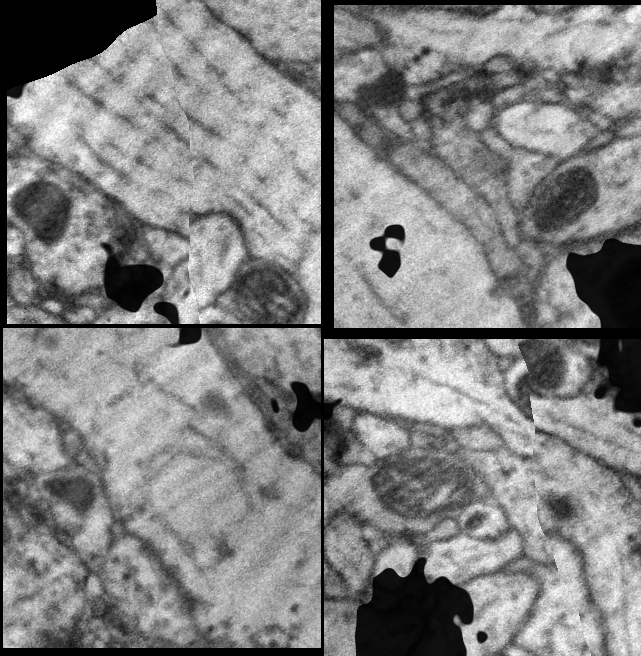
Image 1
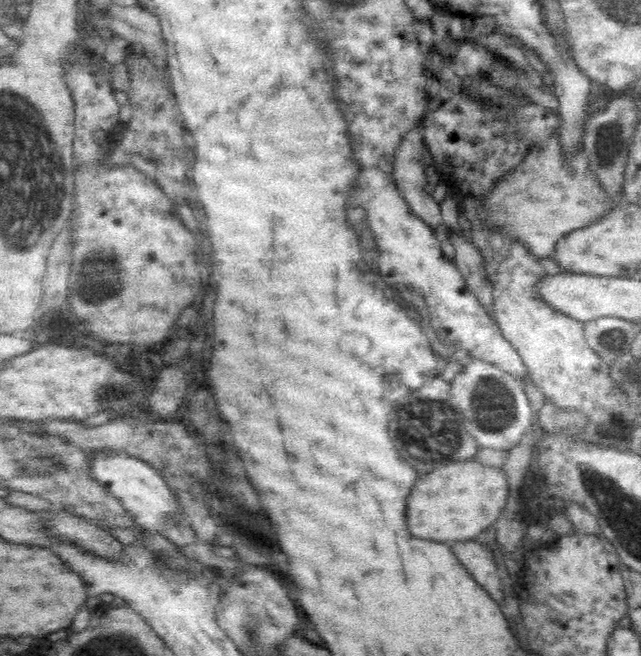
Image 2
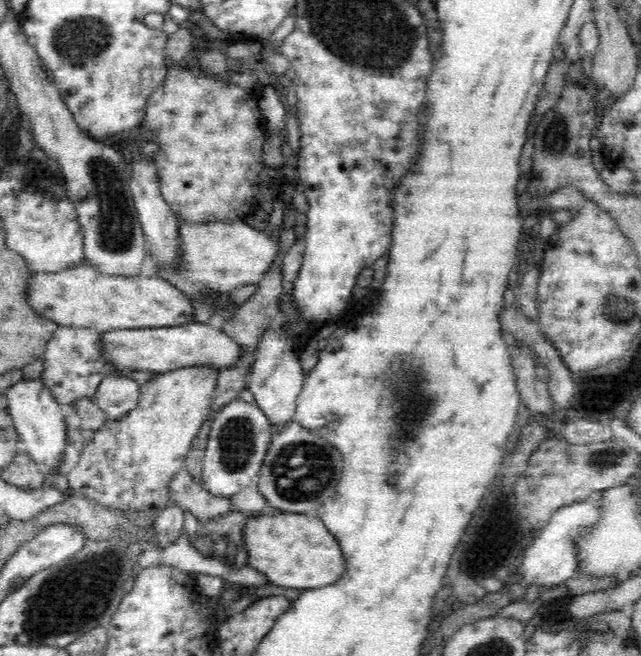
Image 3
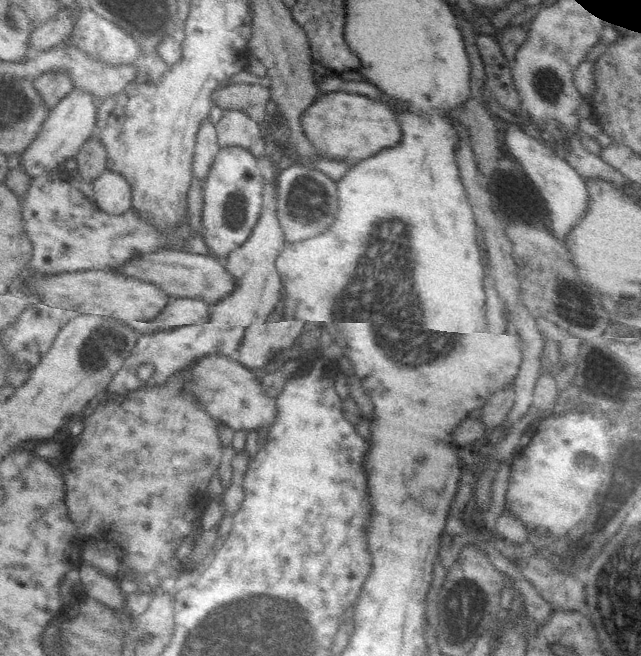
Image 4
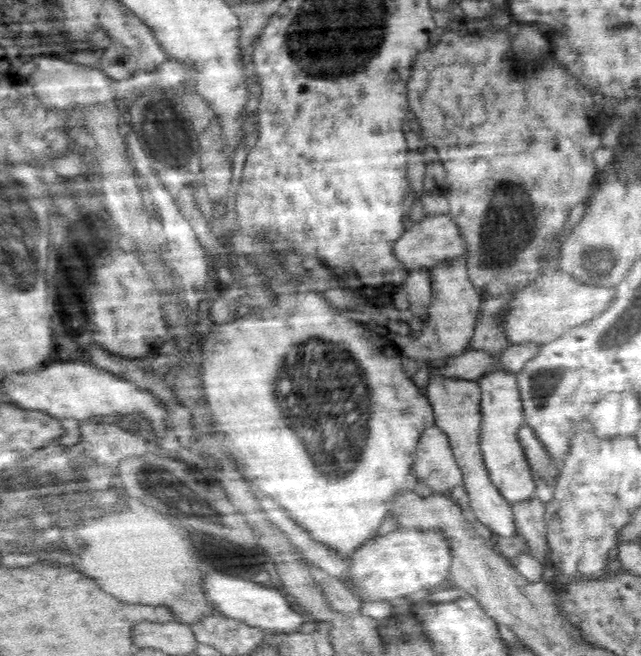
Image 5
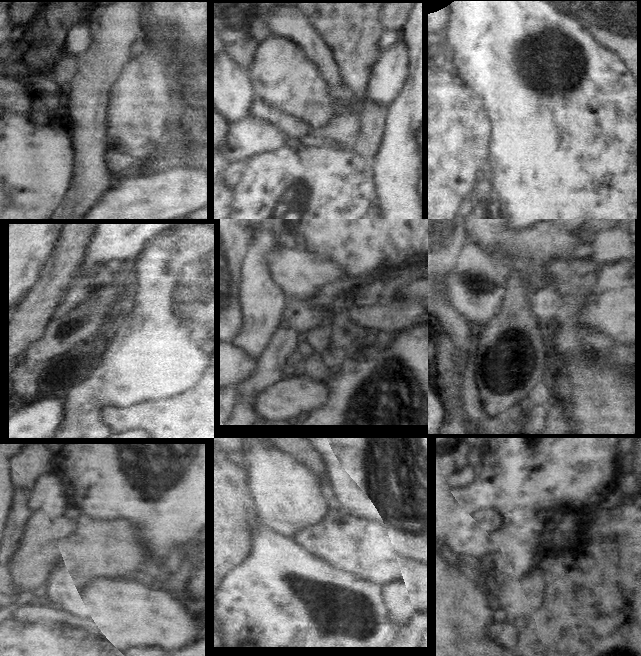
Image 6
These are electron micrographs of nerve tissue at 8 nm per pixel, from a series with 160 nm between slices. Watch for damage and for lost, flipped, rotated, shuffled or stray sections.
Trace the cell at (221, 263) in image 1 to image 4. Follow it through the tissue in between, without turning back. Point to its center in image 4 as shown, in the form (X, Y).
(346, 127)

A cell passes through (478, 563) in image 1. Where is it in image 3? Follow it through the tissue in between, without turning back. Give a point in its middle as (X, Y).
(156, 349)

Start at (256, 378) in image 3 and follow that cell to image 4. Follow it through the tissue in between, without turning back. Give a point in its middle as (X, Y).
(237, 319)

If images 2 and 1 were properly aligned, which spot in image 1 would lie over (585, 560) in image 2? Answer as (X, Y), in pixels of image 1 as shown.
(73, 281)

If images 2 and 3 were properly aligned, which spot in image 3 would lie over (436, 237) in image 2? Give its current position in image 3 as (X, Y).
(284, 274)

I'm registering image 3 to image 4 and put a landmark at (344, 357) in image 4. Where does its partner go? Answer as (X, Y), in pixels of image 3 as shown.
(354, 331)

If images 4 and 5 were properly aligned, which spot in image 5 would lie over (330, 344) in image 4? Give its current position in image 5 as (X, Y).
(393, 327)

